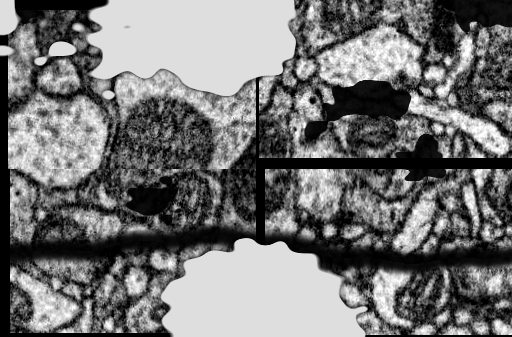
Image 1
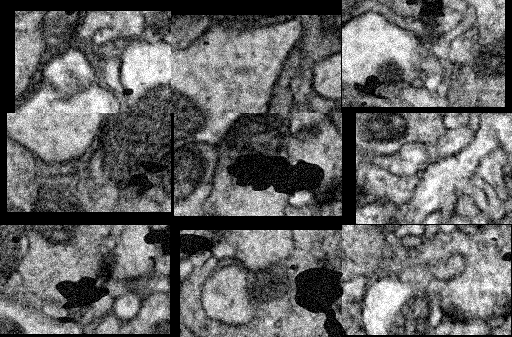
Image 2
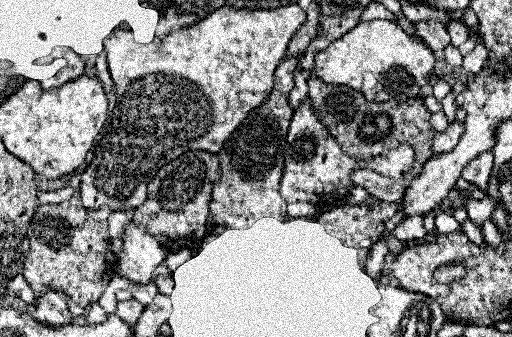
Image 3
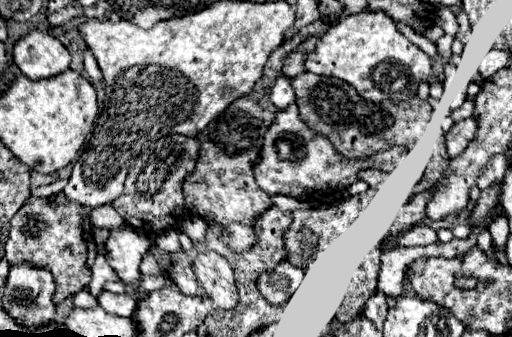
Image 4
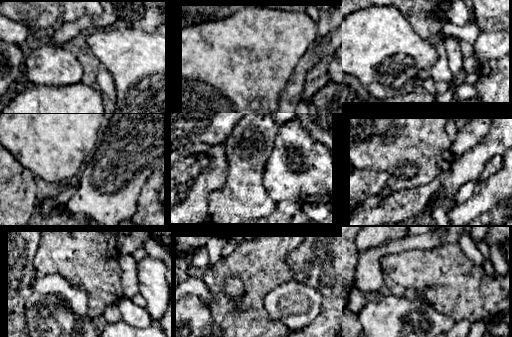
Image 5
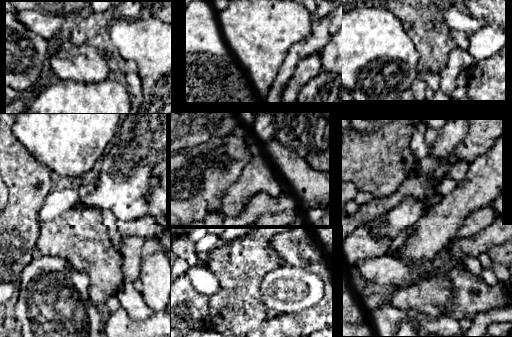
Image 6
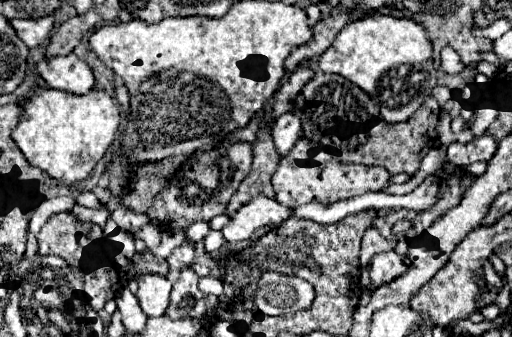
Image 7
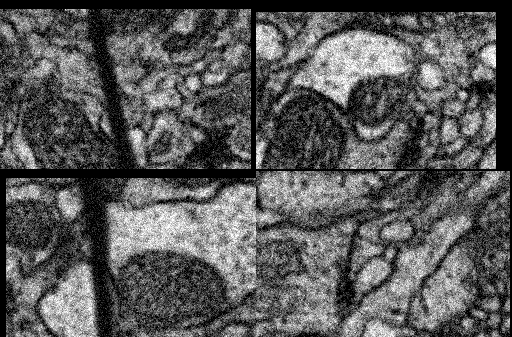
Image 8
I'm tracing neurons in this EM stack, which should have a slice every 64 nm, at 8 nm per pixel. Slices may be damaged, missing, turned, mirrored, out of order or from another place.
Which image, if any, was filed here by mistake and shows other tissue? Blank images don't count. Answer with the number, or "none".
none

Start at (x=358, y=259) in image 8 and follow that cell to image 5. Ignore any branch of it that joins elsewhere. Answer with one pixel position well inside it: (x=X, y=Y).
(x=373, y=235)

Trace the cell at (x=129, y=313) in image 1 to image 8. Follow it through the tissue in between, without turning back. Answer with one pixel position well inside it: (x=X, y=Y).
(x=168, y=141)

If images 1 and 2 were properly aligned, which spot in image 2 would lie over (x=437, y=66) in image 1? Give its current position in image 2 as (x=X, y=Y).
(x=427, y=56)

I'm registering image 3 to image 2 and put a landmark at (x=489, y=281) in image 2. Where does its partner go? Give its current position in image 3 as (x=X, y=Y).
(x=490, y=284)

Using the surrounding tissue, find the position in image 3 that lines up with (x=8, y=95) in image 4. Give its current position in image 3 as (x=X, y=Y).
(x=17, y=100)

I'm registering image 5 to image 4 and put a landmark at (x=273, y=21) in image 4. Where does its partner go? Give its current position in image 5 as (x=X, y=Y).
(x=293, y=32)

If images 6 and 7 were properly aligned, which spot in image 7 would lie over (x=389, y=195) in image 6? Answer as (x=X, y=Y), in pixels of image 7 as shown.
(x=415, y=179)

